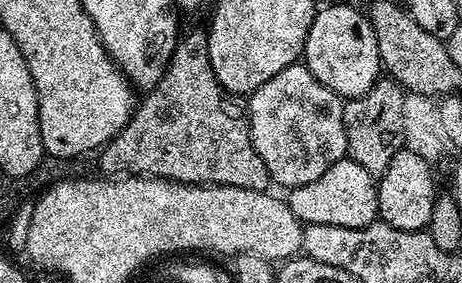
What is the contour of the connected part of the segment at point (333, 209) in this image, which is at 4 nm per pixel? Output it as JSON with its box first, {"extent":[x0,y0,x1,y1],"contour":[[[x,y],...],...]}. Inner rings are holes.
{"extent":[288,156,379,228],"contour":[[[349,156],[342,158],[324,176],[312,180],[312,184],[293,187],[288,201],[292,212],[303,224],[340,224],[340,228],[364,228],[379,221],[378,184],[368,168],[360,168]]]}

